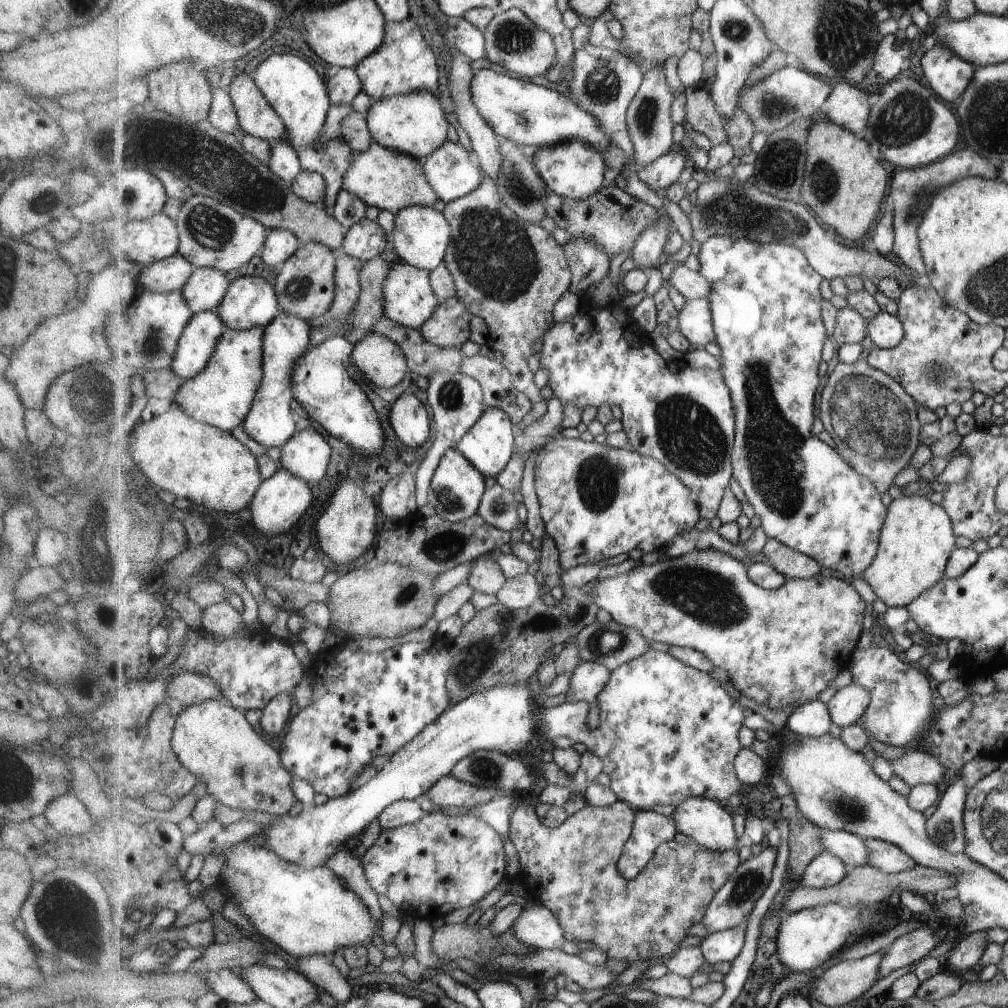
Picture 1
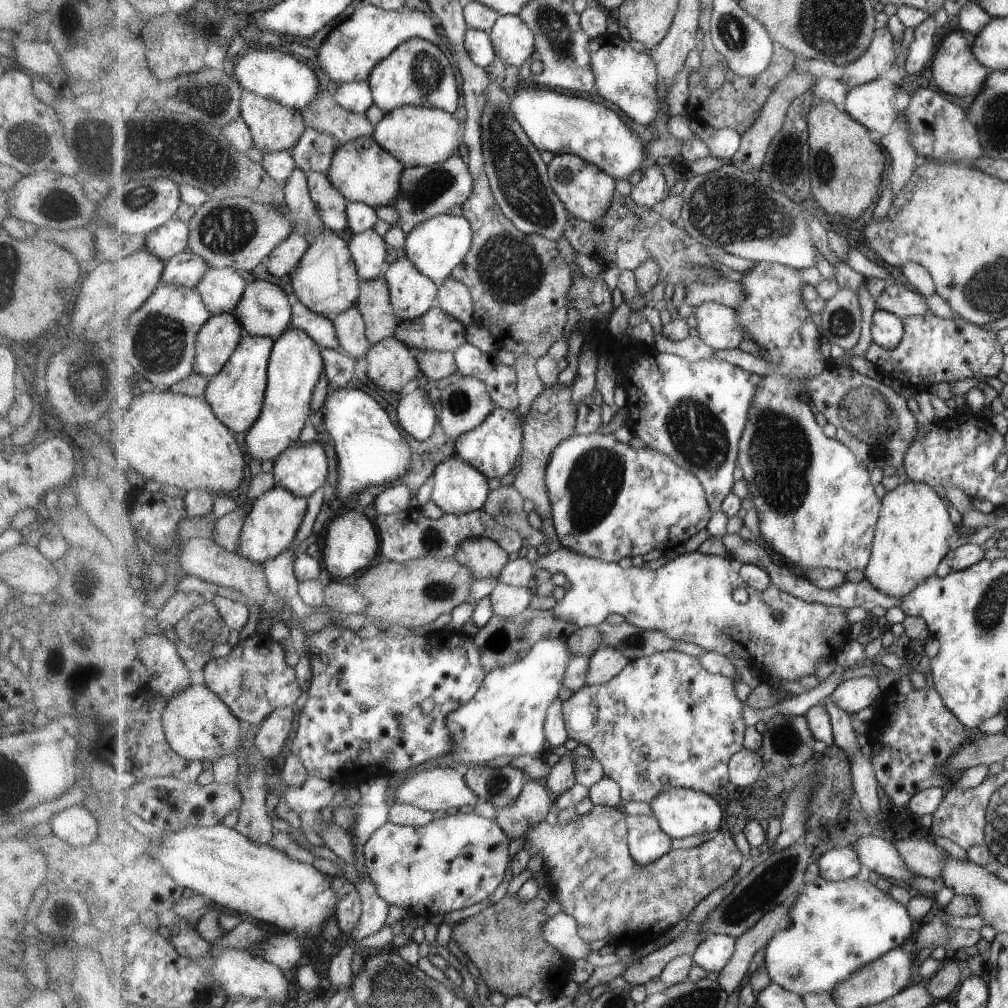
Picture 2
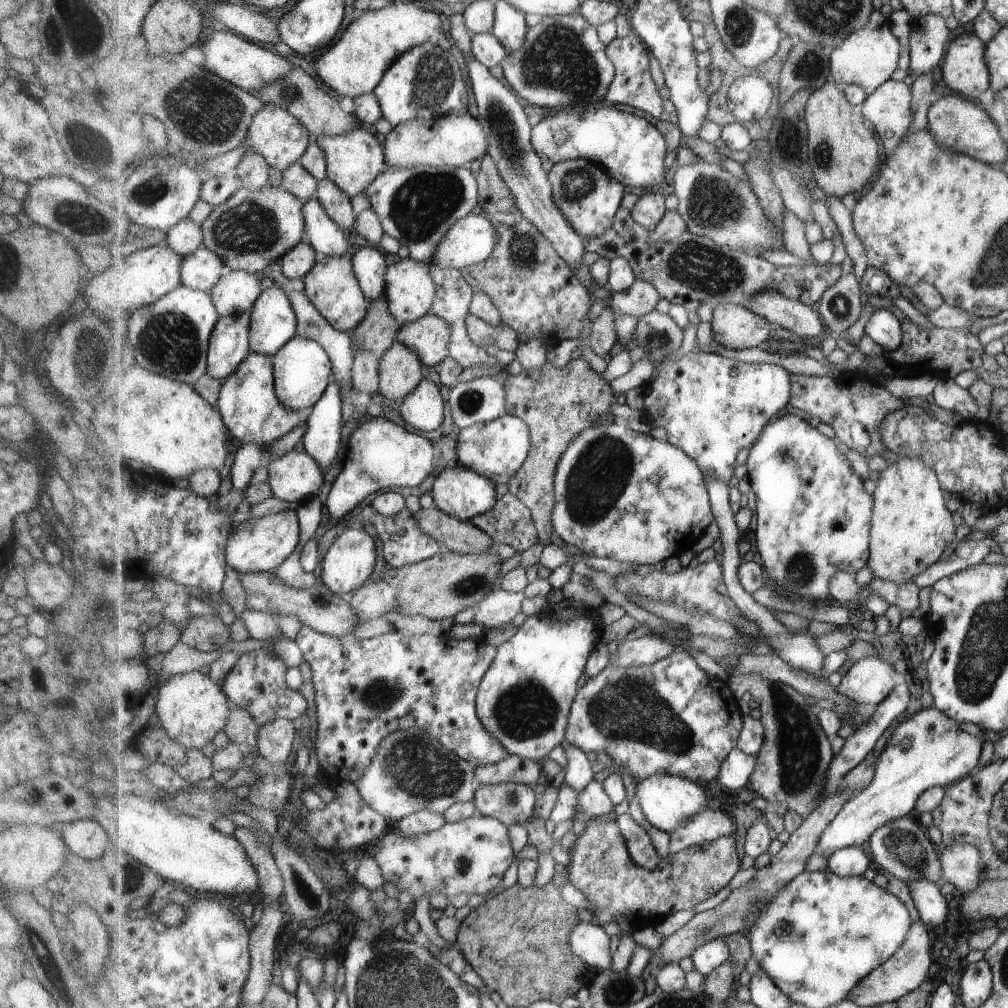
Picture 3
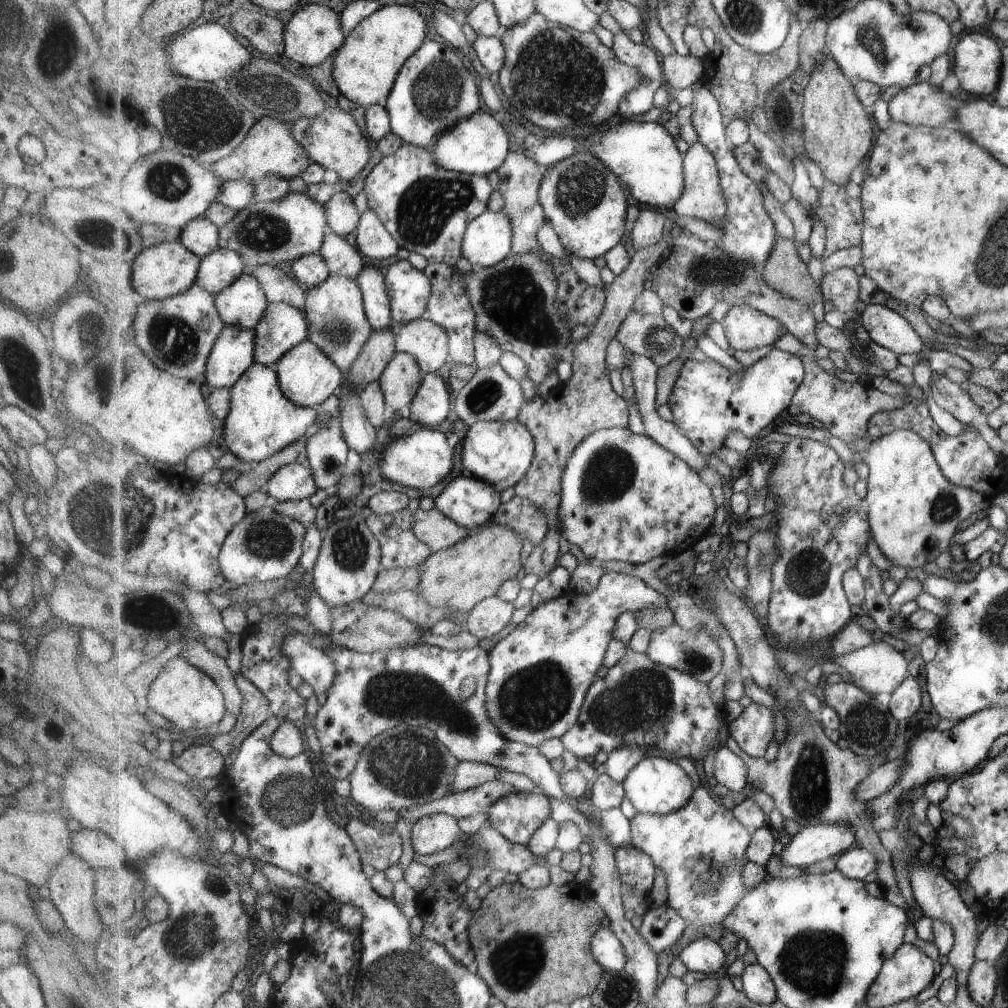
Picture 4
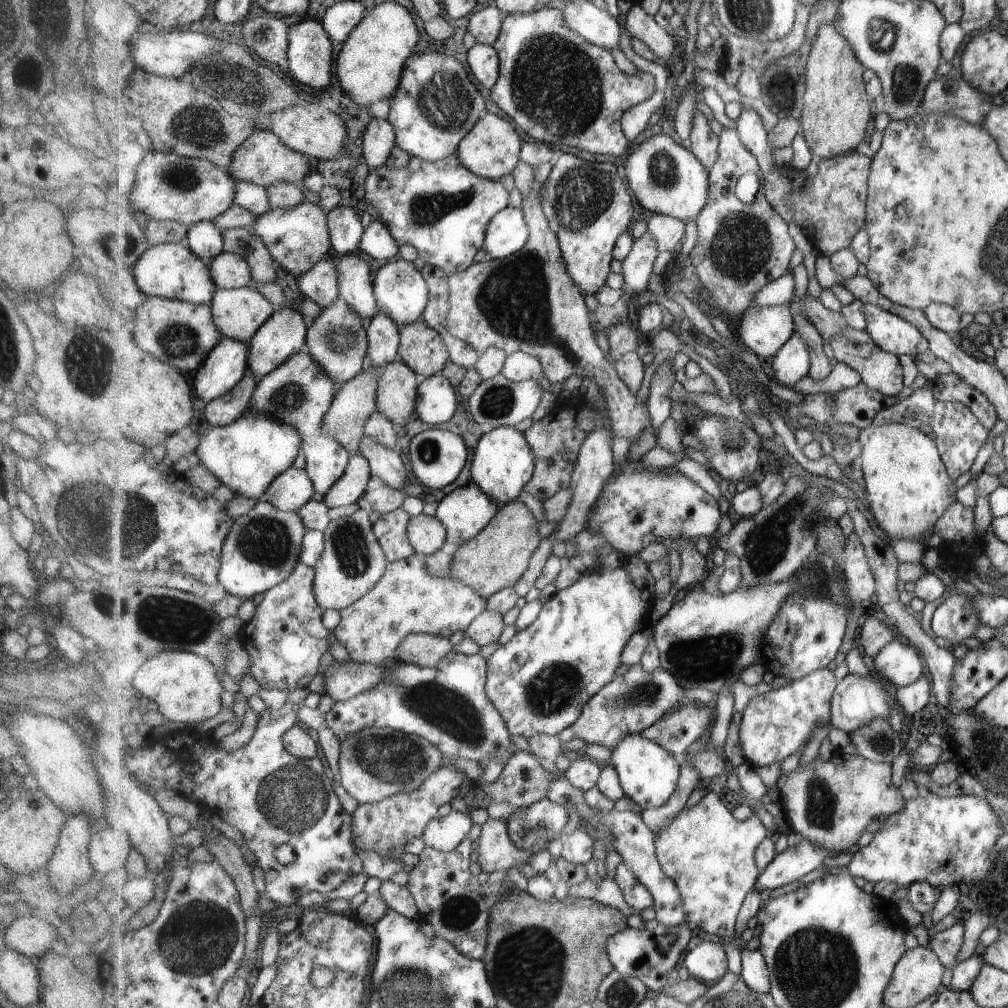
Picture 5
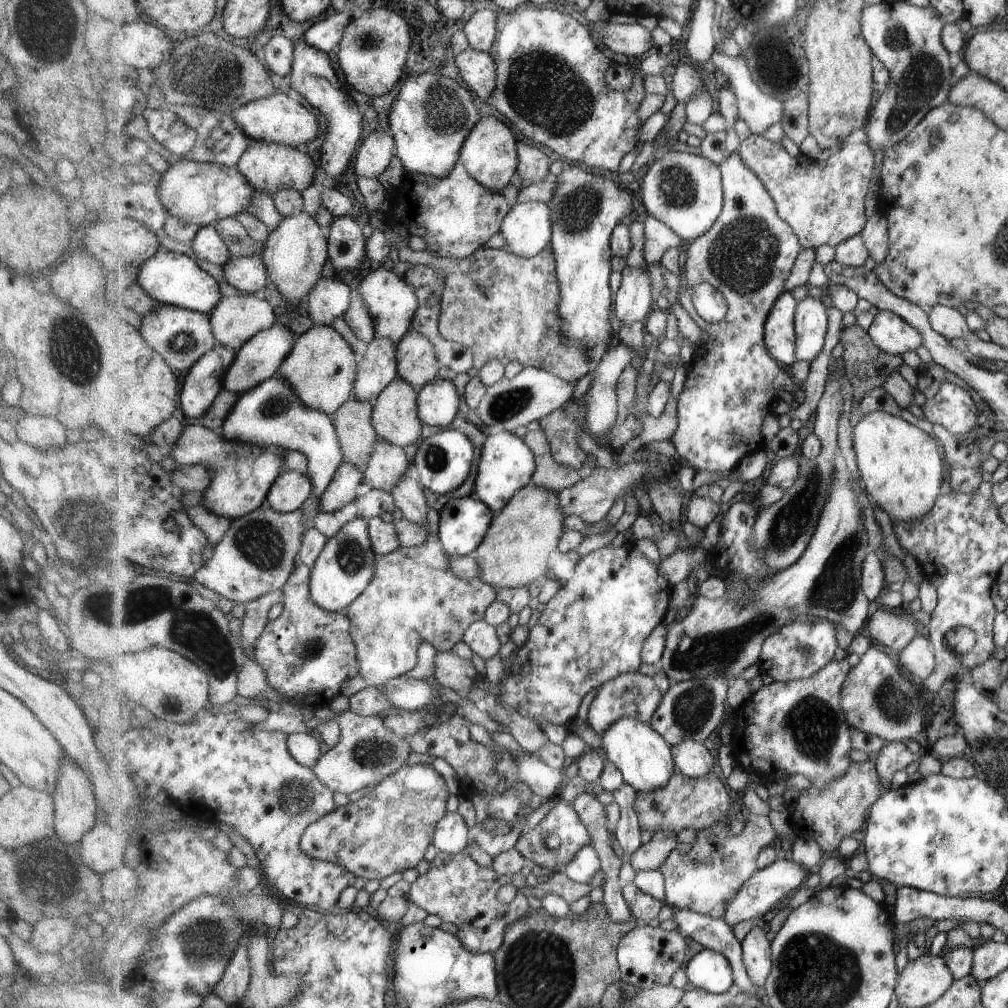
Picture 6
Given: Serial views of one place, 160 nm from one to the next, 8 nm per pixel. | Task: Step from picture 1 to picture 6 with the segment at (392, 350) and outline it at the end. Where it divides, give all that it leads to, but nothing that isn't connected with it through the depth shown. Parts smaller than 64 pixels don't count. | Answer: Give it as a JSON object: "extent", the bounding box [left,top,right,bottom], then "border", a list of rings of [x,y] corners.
{"extent":[372,377,423,447],"border":[[[397,377],[374,402],[372,420],[379,439],[400,447],[421,438],[423,421],[419,418],[418,390]]]}

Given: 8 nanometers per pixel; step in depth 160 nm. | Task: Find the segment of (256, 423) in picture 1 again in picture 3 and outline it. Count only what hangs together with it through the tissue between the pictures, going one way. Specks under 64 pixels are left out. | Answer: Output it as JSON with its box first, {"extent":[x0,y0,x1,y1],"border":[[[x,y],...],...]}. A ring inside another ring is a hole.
{"extent":[231,334,334,490],"border":[[[298,334],[275,354],[273,364],[275,390],[279,394],[279,400],[283,400],[283,404],[299,412],[311,411],[315,408],[315,404],[329,388],[331,374],[334,372],[334,365],[326,349],[318,341],[298,336]],[[236,446],[234,465],[231,468],[231,481],[234,490],[247,490],[251,485],[255,470],[264,466],[270,466],[271,452],[267,452],[269,446]]]}

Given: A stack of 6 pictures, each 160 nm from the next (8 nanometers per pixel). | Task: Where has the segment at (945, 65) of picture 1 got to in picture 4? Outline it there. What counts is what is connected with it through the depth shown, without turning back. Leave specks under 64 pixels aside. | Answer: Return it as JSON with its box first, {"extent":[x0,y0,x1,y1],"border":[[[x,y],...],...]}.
{"extent":[954,32,1003,96],"border":[[[971,32],[961,38],[955,48],[954,74],[960,81],[960,88],[975,96],[991,96],[997,92],[1003,74],[1003,58],[999,44],[981,32]]]}

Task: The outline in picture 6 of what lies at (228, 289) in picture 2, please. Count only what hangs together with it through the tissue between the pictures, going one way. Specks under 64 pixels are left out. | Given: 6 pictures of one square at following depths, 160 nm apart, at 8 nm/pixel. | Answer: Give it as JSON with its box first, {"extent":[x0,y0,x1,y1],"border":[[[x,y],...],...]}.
{"extent":[210,296,278,351],"border":[[[222,296],[210,319],[219,344],[238,351],[253,336],[278,322],[268,300],[251,296]]]}

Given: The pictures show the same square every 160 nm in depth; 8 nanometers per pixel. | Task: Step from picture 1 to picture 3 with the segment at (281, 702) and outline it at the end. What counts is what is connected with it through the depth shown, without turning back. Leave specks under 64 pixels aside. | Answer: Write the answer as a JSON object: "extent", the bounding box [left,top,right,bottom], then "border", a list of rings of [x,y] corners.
{"extent":[258,719,297,762],"border":[[[279,719],[261,728],[258,734],[258,748],[261,754],[271,762],[287,762],[297,740],[297,726],[293,720]]]}

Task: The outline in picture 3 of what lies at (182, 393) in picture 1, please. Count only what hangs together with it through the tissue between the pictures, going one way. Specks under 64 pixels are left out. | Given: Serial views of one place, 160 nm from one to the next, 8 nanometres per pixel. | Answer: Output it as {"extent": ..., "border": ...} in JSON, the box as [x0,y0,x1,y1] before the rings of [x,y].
{"extent":[217,350,310,446],"border":[[[253,350],[249,358],[239,366],[238,372],[223,382],[217,408],[236,446],[269,446],[293,428],[304,424],[310,413],[309,410],[293,410],[287,404],[283,404],[283,400],[279,400],[279,394],[275,390],[274,364],[271,356]]]}

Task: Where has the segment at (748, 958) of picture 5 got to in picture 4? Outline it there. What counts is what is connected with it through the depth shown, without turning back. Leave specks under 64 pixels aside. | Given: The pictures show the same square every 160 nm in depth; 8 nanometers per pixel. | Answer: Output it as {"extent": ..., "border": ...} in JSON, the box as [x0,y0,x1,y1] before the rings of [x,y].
{"extent":[741,961,778,1004],"border":[[[758,961],[744,968],[741,979],[744,992],[757,1004],[773,1004],[778,1000],[773,978]]]}

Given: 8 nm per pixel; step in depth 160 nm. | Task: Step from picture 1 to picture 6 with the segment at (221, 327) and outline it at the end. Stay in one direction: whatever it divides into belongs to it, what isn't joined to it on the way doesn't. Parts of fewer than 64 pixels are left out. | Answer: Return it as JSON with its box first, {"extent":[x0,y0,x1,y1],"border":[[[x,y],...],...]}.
{"extent":[180,344,237,418],"border":[[[217,344],[213,351],[191,367],[182,383],[180,412],[187,418],[201,418],[224,389],[227,371],[237,351]]]}

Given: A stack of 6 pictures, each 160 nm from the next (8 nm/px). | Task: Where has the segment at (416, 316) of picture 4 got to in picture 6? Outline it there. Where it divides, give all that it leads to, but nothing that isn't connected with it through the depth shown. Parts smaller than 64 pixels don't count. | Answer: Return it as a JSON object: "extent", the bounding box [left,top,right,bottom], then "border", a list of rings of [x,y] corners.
{"extent":[359,267,420,345],"border":[[[382,267],[371,271],[362,280],[359,288],[375,321],[376,334],[384,339],[392,340],[392,343],[397,345],[409,331],[413,330],[414,316],[420,307],[417,289],[406,281],[404,274]]]}

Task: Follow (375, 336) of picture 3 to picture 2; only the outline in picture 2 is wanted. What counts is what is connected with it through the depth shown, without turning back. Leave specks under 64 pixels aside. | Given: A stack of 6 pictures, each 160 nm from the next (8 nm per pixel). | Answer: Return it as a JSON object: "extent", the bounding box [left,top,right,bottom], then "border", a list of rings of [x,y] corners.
{"extent":[358,275,402,345],"border":[[[383,275],[377,280],[364,280],[358,308],[366,323],[366,336],[371,345],[395,337],[402,321],[391,305],[390,285]]]}

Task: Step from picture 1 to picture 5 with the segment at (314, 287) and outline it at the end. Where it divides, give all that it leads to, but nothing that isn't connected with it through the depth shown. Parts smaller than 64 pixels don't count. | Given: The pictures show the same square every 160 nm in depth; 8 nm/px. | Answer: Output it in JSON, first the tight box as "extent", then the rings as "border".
{"extent":[307,296,369,388],"border":[[[339,296],[331,304],[319,307],[318,315],[308,325],[307,344],[307,351],[332,376],[339,388],[364,369],[369,354],[367,324],[363,316]]]}

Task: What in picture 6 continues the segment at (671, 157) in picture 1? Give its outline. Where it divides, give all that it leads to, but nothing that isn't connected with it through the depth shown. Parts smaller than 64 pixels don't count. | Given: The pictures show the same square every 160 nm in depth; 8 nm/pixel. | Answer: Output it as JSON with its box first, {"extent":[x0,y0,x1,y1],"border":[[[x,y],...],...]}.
{"extent":[615,266,655,323],"border":[[[627,266],[623,270],[623,286],[617,292],[615,309],[623,323],[644,321],[653,312],[655,305],[651,296],[649,272],[643,268]]]}

